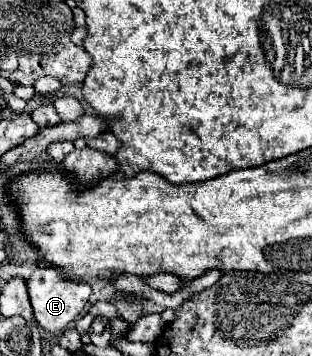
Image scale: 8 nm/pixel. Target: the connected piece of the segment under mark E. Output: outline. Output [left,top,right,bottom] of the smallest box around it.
[26,267,90,333]

